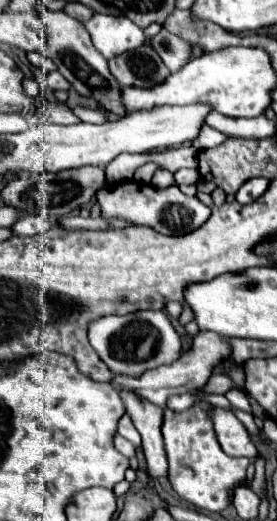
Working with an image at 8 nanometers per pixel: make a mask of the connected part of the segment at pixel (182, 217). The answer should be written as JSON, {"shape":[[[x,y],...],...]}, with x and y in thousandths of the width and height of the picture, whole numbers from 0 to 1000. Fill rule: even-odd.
{"shape":[[[462,345],[462,349],[419,353],[412,361],[354,365],[347,384],[361,392],[368,418],[383,418],[383,422],[433,418],[433,422],[455,422],[469,430],[542,434],[542,438],[570,441],[578,449],[606,449],[606,453],[686,449],[758,418],[758,399],[736,395],[715,380],[686,380],[686,376],[657,372],[635,353],[599,361],[599,365],[570,365],[542,353]]]}

